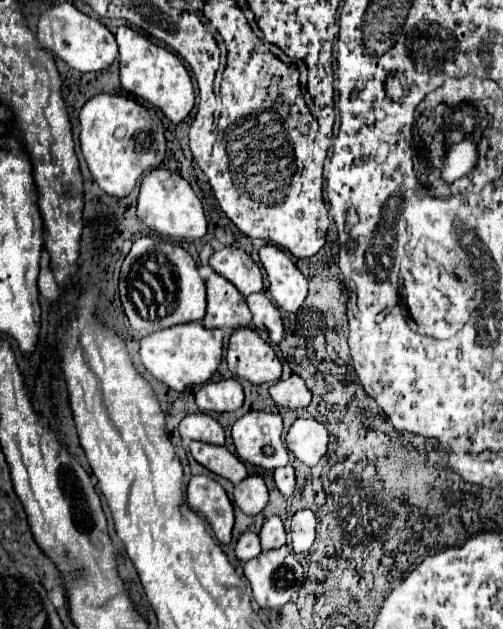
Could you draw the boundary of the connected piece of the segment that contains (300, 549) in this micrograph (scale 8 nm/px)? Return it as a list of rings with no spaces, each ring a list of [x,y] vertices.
[[[299,510],[291,520],[291,540],[295,554],[305,554],[315,542],[317,518],[311,510]]]

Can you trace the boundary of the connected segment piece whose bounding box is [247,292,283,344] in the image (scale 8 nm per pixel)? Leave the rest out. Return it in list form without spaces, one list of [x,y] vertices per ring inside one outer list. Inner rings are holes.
[[[257,292],[253,296],[247,296],[247,304],[253,314],[255,328],[267,330],[271,342],[279,344],[283,338],[283,322],[281,322],[281,314],[273,306],[273,302],[263,292]]]

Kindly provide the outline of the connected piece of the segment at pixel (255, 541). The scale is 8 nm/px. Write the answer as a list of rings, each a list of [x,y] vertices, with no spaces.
[[[245,530],[235,546],[235,554],[239,560],[247,562],[251,558],[255,558],[261,552],[261,544],[259,544],[259,536],[253,530]]]

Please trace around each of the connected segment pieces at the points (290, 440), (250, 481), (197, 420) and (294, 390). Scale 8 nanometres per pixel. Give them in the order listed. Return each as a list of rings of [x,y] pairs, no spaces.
[[[297,418],[287,432],[287,448],[303,464],[315,466],[327,452],[327,428],[317,420]]]
[[[251,474],[251,476],[243,478],[235,486],[233,498],[235,498],[235,504],[245,514],[251,514],[251,516],[259,514],[267,506],[267,500],[269,500],[269,492],[267,492],[265,480],[261,476],[257,476],[257,474]]]
[[[189,414],[181,420],[179,432],[183,440],[199,440],[207,444],[225,444],[225,432],[221,424],[207,414]]]
[[[291,374],[287,380],[279,380],[275,382],[271,388],[271,398],[275,400],[277,406],[283,408],[305,408],[311,402],[311,392],[305,386],[303,378],[297,374]]]

